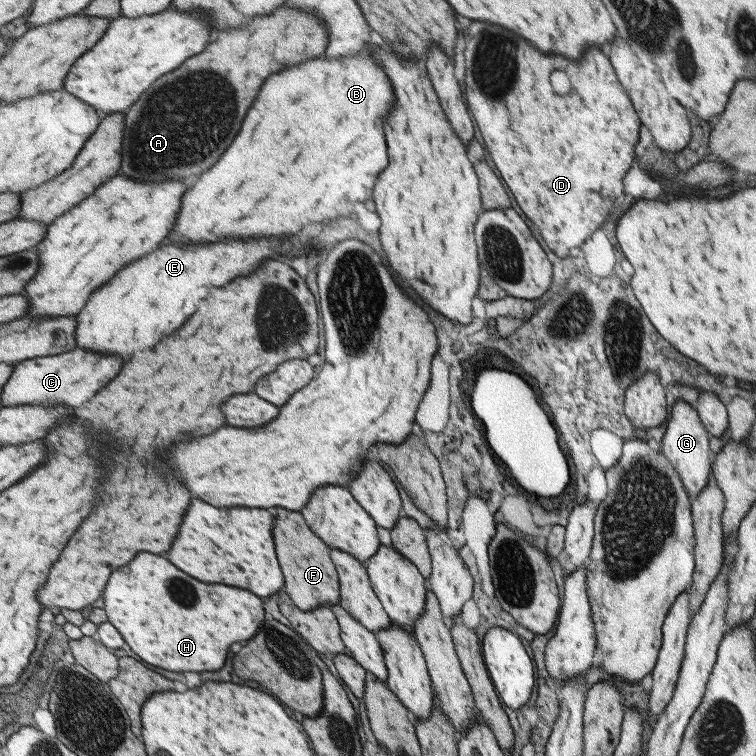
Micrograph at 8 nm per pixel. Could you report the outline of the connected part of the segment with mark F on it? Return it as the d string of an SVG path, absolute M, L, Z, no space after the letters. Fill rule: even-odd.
M277 508L273 510L273 514L277 514L277 526L275 526L277 554L285 570L287 592L291 594L295 604L304 611L337 605L337 567L332 561L331 547L312 527L307 526L301 512ZM287 564L291 564L293 570L287 570Z

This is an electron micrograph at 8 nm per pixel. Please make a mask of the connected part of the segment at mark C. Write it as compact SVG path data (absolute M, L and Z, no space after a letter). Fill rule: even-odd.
M78 346L69 353L25 360L15 366L13 375L3 390L2 401L4 406L64 404L76 410L85 406L115 376L119 376L121 368L121 356L103 356L102 353L95 354Z

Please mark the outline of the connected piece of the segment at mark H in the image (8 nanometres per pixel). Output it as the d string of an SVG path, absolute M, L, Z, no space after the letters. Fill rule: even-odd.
M141 552L129 566L121 566L113 572L103 600L111 624L121 630L127 644L133 646L145 662L171 672L221 670L227 662L231 646L241 640L251 640L265 620L263 600L257 598L257 594L225 584L203 584L179 570L167 558L149 552Z

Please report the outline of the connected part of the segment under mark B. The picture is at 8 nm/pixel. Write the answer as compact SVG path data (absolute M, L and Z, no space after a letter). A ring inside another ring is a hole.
M324 55L273 74L273 78L265 82L261 98L257 98L253 110L249 110L233 146L221 156L217 166L205 172L199 182L185 192L185 206L168 239L196 244L218 242L223 238L295 236L305 226L327 222L327 218L344 221L350 204L371 199L375 178L387 166L381 124L395 104L393 93L383 67L379 68L369 56L332 58Z

